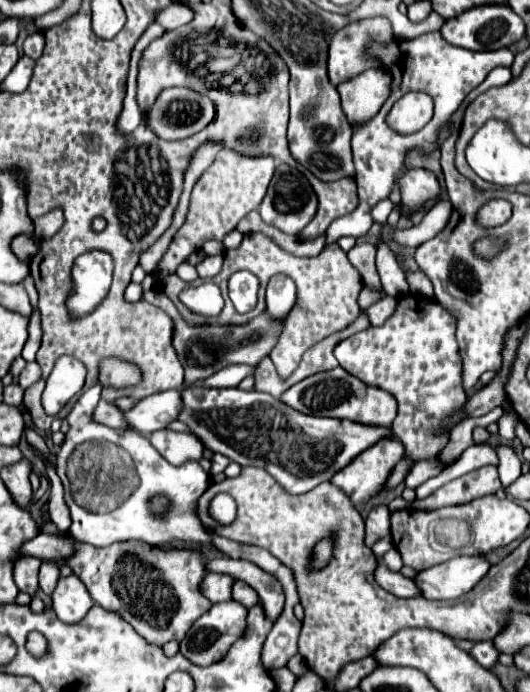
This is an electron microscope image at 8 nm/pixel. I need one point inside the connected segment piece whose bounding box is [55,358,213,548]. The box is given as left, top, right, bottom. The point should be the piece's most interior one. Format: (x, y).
(131, 520)

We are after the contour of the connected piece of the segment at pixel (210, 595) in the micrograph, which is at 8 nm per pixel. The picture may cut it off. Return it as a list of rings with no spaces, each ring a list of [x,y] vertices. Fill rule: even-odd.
[[[207,574],[207,578],[201,580],[201,594],[211,602],[225,602],[231,600],[231,586],[233,578],[225,574]]]

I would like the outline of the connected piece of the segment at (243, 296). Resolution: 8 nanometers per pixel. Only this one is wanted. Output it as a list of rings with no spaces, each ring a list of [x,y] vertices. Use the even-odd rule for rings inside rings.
[[[241,270],[229,278],[229,298],[239,314],[245,314],[257,304],[259,278],[247,270]]]

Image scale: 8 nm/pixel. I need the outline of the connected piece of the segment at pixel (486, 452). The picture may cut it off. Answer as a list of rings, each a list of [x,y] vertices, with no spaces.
[[[475,444],[475,446],[469,446],[453,464],[445,466],[435,478],[427,480],[425,484],[421,484],[415,492],[417,492],[417,498],[427,498],[429,494],[433,494],[437,488],[441,488],[443,484],[463,476],[463,474],[469,474],[485,464],[497,464],[497,456],[493,452],[491,446],[487,444]]]

